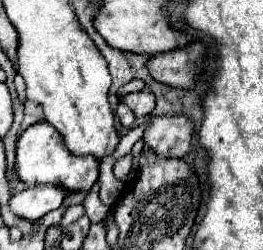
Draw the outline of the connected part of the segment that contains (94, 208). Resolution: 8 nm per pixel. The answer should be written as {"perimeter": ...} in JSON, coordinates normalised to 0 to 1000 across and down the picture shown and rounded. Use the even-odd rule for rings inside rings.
{"perimeter":[[[373,732],[335,764],[327,796],[312,804],[312,828],[319,828],[327,860],[342,868],[342,884],[388,884],[411,860],[411,828],[388,820],[373,796]]]}

